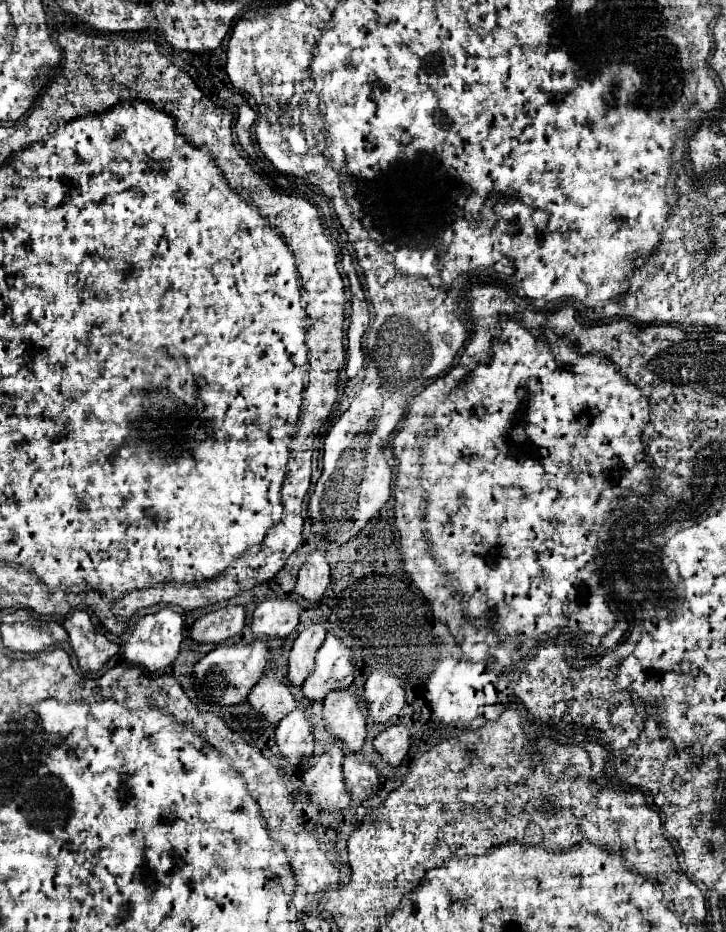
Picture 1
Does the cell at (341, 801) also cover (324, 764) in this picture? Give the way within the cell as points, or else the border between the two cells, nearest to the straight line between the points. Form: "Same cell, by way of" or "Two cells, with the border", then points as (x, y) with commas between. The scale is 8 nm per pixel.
Same cell, by way of (337, 804)

